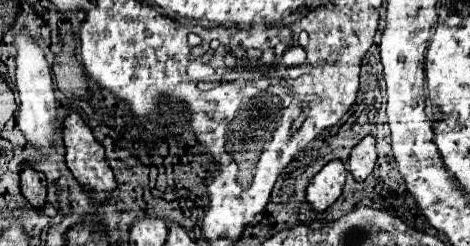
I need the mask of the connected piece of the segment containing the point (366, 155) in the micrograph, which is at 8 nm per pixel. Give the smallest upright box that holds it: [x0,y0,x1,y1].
[349,135,377,181]

